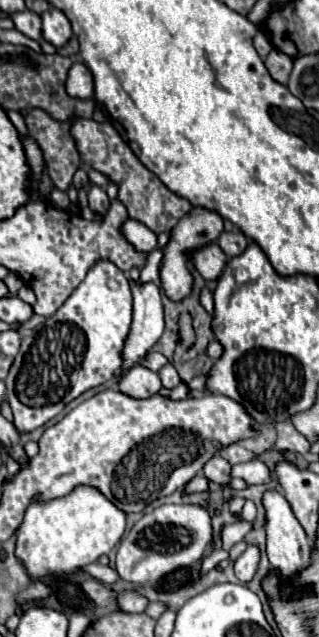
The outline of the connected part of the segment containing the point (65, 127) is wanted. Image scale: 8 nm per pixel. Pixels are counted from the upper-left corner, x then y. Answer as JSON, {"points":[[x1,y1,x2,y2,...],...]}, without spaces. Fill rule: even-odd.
{"points":[[29,110,25,116,25,124,29,130,29,136,37,140,37,144,43,150,47,174,55,188,67,192,71,186,71,178,75,170,81,164,81,158,77,154,75,142,69,134,69,126,75,118,67,122,57,122,45,114,45,110]]}

